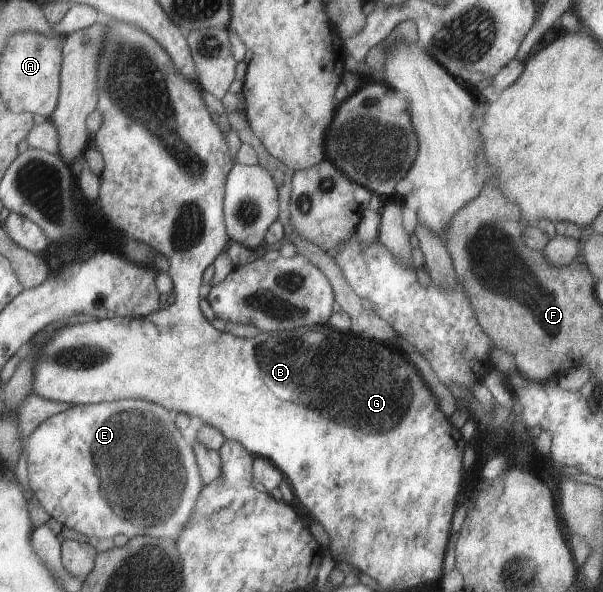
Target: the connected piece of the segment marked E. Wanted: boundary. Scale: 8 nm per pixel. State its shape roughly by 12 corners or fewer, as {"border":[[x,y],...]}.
{"border":[[74,405],[28,438],[42,508],[176,540],[205,484],[177,412]]}

